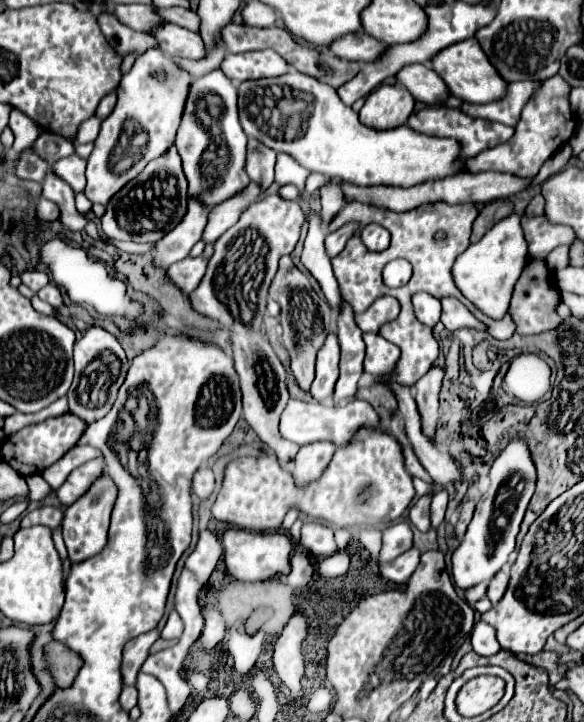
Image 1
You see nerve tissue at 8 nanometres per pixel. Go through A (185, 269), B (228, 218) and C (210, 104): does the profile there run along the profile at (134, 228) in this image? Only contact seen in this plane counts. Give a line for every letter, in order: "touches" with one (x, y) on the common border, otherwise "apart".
A: apart
B: apart
C: touches (186, 180)

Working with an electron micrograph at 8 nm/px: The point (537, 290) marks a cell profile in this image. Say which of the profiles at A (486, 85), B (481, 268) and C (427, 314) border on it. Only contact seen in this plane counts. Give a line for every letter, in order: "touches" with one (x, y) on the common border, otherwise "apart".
A: apart
B: touches (515, 284)
C: apart

